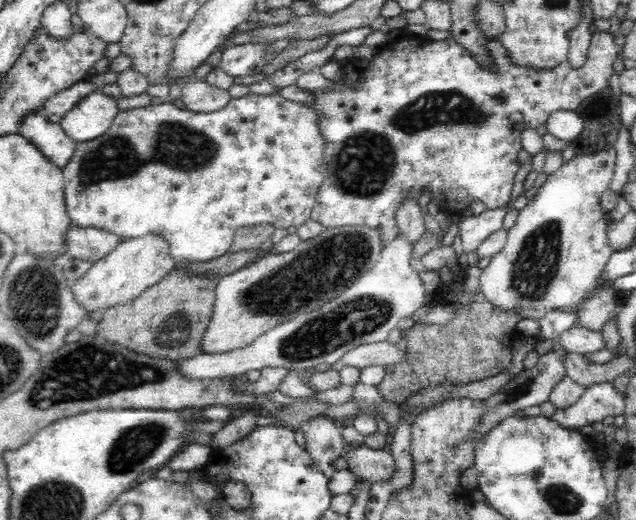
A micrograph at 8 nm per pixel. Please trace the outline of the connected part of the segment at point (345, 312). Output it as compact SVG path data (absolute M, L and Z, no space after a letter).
M407 198L399 207L395 221L401 234L382 248L376 266L343 294L317 310L303 312L274 326L249 347L226 354L198 353L178 360L177 367L189 379L230 378L263 367L281 366L289 371L300 371L317 367L322 362L339 362L357 346L388 340L388 334L401 320L413 318L413 314L423 308L426 296L420 274L410 266L412 249L426 234L426 223L417 200Z

